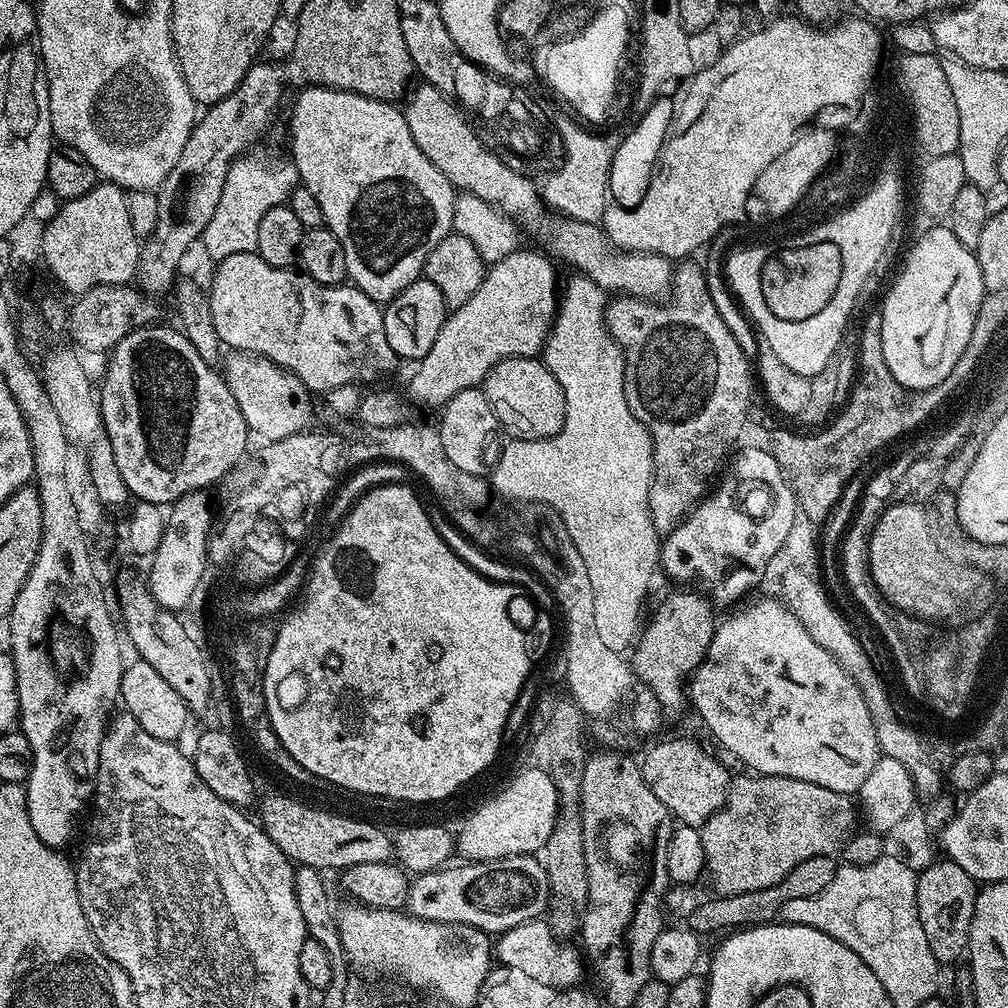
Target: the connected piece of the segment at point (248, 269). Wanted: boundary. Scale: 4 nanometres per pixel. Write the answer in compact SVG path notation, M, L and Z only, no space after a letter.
M243 252L242 254L230 254L230 258L219 261L215 265L216 273L212 276L212 285L207 285L206 291L210 302L210 318L214 318L214 330L218 330L218 338L225 349L238 352L250 352L253 356L264 356L267 360L273 360L278 367L292 372L313 394L327 394L335 387L347 384L359 385L362 380L376 380L387 372L392 372L398 365L398 358L394 350L390 350L390 342L386 342L386 326L381 305L364 293L360 288L351 283L319 284L314 278L305 276L303 271L292 268L271 268L256 252Z

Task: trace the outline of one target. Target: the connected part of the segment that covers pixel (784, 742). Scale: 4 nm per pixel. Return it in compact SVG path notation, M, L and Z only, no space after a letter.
M764 594L762 596L763 597L761 600L749 599L747 602L741 603L739 607L733 611L737 611L733 614L733 616L728 616L725 618L725 620L721 619L719 623L717 623L716 632L714 635L712 635L712 641L708 647L708 653L704 656L704 661L702 661L702 663L697 666L696 671L692 673L690 679L687 681L687 699L690 701L690 704L693 704L693 706L696 707L696 712L698 715L700 715L701 722L704 723L710 731L712 731L713 738L716 739L717 742L720 743L726 751L733 752L733 754L736 755L737 758L740 759L746 767L748 767L745 769L751 770L753 773L762 776L785 776L786 778L802 778L802 782L814 782L814 786L826 786L830 790L838 790L839 792L847 792L849 794L859 793L860 787L863 786L864 782L866 782L866 778L869 777L871 770L873 770L876 764L876 761L879 760L882 756L879 740L875 734L874 722L871 721L870 711L867 710L866 701L862 696L862 692L855 684L854 678L852 678L850 674L848 674L846 670L844 670L842 666L839 665L834 657L831 656L829 650L824 650L822 646L818 646L818 643L814 642L814 640L810 638L810 634L806 632L806 627L802 626L801 622L794 616L787 605L768 594Z

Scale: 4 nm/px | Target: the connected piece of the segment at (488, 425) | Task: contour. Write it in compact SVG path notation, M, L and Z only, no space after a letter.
M474 387L462 390L462 394L454 394L454 398L450 398L450 402L444 405L439 416L438 429L446 457L466 474L487 477L495 468L505 441L500 440L500 423L483 390Z

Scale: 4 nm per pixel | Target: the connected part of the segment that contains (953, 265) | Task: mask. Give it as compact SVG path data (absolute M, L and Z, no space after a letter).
M951 227L932 228L917 238L916 245L904 260L900 277L893 282L884 306L879 309L882 316L882 358L886 358L892 377L909 393L924 392L938 386L954 370L954 366L958 366L958 358L962 358L974 334L974 322L984 295L982 270L976 261L975 251L962 246Z

